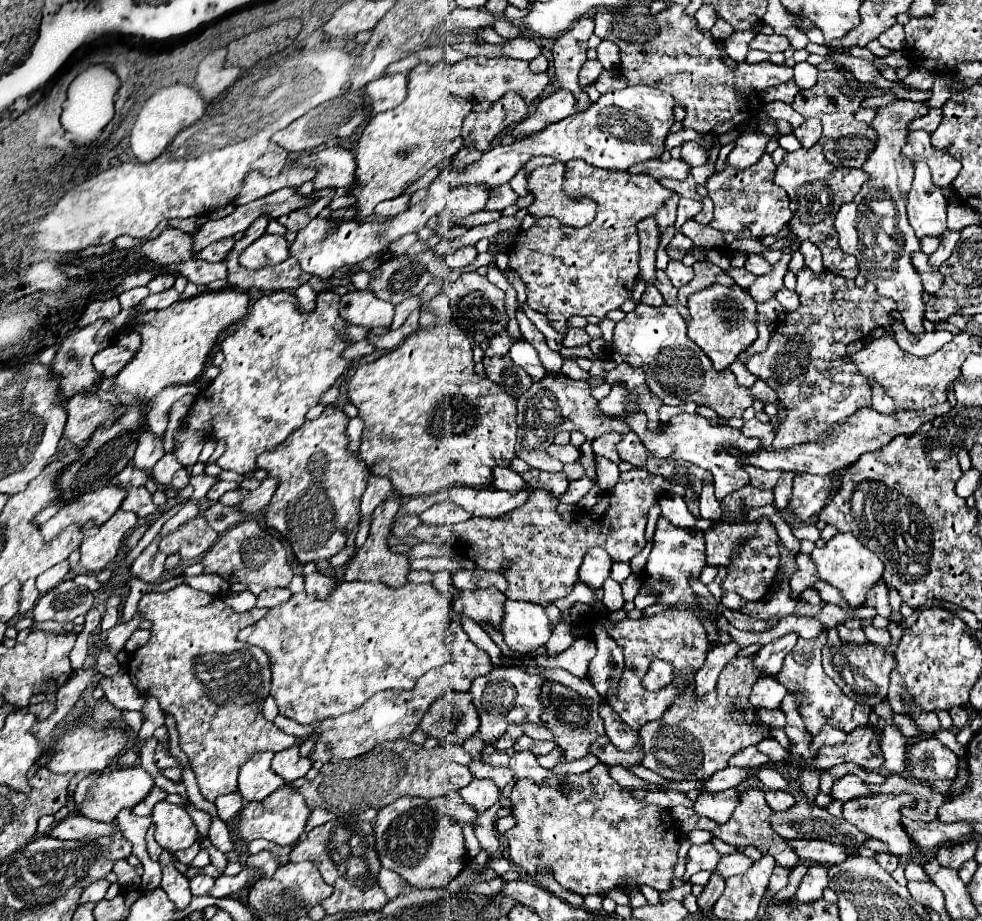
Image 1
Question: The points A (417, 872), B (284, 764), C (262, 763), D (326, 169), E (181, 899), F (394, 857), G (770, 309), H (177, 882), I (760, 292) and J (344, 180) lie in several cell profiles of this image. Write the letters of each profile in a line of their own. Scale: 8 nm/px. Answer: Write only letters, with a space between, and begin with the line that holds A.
A F
B
C
D J
E H
G
I

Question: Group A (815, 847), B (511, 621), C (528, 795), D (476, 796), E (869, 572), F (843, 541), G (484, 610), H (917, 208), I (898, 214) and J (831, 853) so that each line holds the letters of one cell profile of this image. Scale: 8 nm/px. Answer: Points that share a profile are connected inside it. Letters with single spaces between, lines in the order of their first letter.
A J
B
C
D
E F
G
H
I

